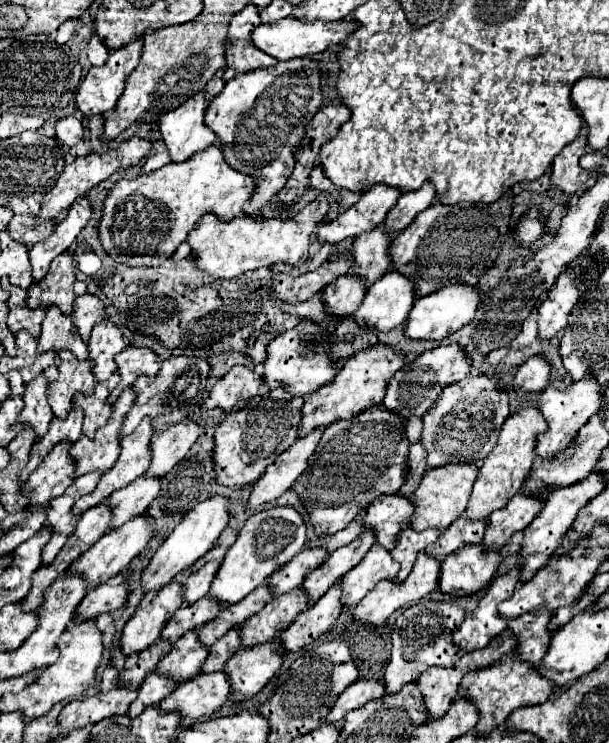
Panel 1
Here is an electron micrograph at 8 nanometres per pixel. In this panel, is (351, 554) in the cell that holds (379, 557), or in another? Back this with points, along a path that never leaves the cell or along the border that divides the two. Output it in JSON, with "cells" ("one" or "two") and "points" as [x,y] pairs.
{"cells":"two","points":[[340,582],[344,575],[347,575],[362,561],[375,543]]}

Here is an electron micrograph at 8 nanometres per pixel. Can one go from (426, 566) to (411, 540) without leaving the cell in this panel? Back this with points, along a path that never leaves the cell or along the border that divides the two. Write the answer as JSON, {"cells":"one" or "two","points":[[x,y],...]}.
{"cells":"two","points":[[393,580],[394,583],[405,581],[406,577],[412,572],[417,554],[424,551]]}

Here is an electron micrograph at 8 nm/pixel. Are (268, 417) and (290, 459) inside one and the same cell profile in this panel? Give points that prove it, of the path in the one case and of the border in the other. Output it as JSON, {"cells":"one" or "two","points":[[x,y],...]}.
{"cells":"two","points":[[250,487],[299,438]]}

